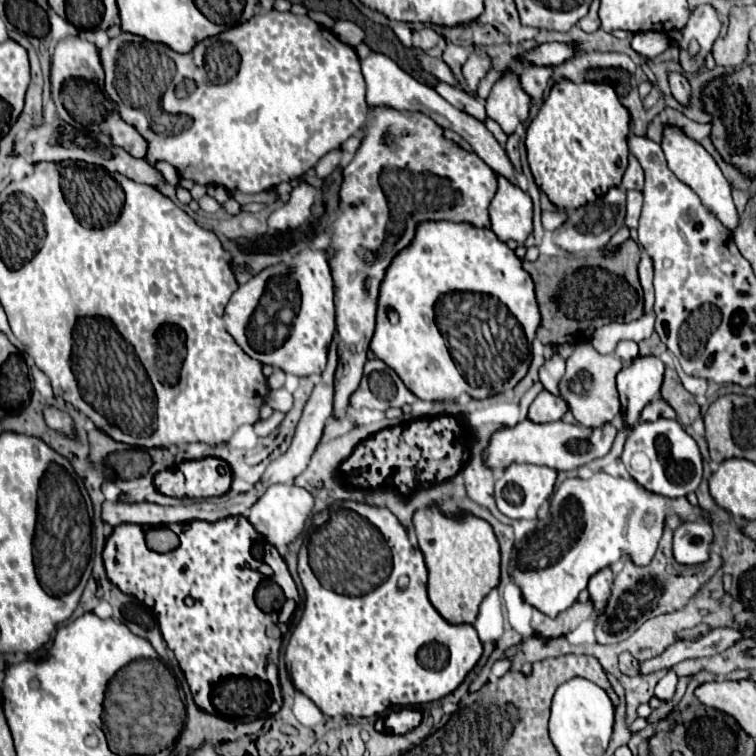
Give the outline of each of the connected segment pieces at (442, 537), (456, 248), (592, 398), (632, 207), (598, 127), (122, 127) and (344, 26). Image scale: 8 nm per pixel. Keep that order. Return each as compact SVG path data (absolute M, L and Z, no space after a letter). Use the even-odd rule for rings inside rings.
M435 503L417 509L413 529L429 569L429 599L449 623L473 623L483 597L499 585L499 543L493 527L469 513L445 515Z
M425 221L419 225L419 229L415 229L415 241L391 259L379 285L377 323L369 349L377 359L385 361L419 399L425 401L455 401L461 393L468 393L476 400L487 398L481 397L479 389L471 387L461 377L445 345L447 335L441 327L445 321L437 319L457 313L455 299L465 295L451 291L473 291L497 297L521 323L527 341L535 339L541 321L529 273L521 267L521 259L499 241L491 229L479 229L467 225L467 221Z
M591 343L575 345L573 355L567 359L567 373L561 377L557 389L559 397L563 397L569 405L573 417L585 427L599 427L603 423L613 421L617 413L617 387L615 375L623 367L623 361L611 355L599 355Z
M627 191L627 213L625 213L625 227L633 229L637 227L639 215L643 205L643 193L641 191Z
M561 79L551 87L549 97L541 105L537 117L531 121L525 139L527 159L535 183L549 197L551 203L555 203L559 209L577 209L589 201L599 199L605 191L621 183L628 165L629 121L629 111L621 105L615 89L607 83L573 83L569 79ZM617 159L621 159L621 167L615 165Z
M119 113L111 115L109 123L105 123L105 127L103 127L103 133L109 135L115 141L115 145L121 145L123 149L127 149L133 157L145 157L147 143L143 141L141 135L137 135L137 131L131 125L127 125L119 117Z
M337 21L335 23L335 33L339 35L339 39L343 41L343 43L347 43L347 45L351 45L351 47L357 47L361 41L363 41L363 37L365 37L365 33L363 33L363 29L359 29L355 23L351 23L351 21Z

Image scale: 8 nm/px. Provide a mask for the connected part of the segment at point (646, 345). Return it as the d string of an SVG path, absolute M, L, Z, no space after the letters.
M641 341L639 353L641 355L661 355L667 347L661 341Z

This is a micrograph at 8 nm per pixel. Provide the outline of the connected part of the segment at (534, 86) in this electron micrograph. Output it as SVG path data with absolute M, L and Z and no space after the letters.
M527 67L527 69L523 69L523 73L519 75L519 83L531 101L543 97L543 91L547 87L551 73L553 73L551 67Z

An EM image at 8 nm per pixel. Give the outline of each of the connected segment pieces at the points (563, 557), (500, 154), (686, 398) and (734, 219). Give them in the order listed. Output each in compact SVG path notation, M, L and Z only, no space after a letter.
M597 471L591 479L565 479L549 501L549 515L551 521L529 537L521 553L517 553L515 563L511 565L511 579L521 589L523 599L547 617L557 617L561 611L569 609L577 601L579 593L587 587L589 579L597 571L617 563L621 557L629 557L631 563L639 567L647 565L657 551L657 543L661 539L667 519L677 517L681 523L697 519L709 521L709 513L699 505L691 505L687 497L669 499L643 489L635 479L613 477L605 471Z
M371 53L367 59L361 61L361 71L363 71L363 77L365 77L365 83L367 83L367 105L369 109L375 109L375 107L391 107L391 109L405 109L405 111L419 111L419 113L427 113L427 117L431 117L439 127L443 129L451 129L455 131L457 135L461 135L469 145L471 149L499 175L507 177L509 181L517 183L515 179L515 171L513 171L513 165L507 157L507 151L497 143L497 139L489 133L489 129L485 127L485 123L477 121L475 117L455 109L453 105L449 105L433 87L429 85L423 85L419 83L417 79L413 79L409 73L405 73L393 59L389 59L387 55L381 55L381 53Z
M671 367L665 369L665 381L661 387L661 397L677 411L677 419L683 425L691 425L701 415L701 409L699 409L695 397L681 385L679 375Z
M667 127L665 129L665 139L663 139L661 147L665 151L669 169L675 173L675 177L679 181L683 181L685 185L689 185L697 193L697 197L701 199L701 203L717 217L717 221L727 231L733 233L737 229L737 225L739 225L739 215L737 215L737 209L735 209L735 203L733 203L733 197L731 197L731 187L729 187L727 179L723 177L723 173L719 171L719 167L713 161L713 157L697 141L689 139L687 135L683 135L675 127Z

